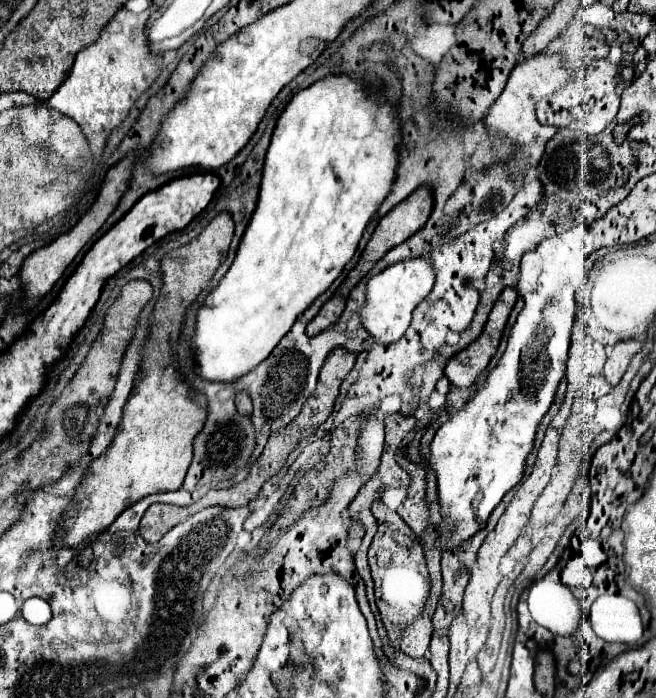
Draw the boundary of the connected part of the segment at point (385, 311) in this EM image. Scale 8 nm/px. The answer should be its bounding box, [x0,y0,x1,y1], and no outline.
[362,257,436,345]

